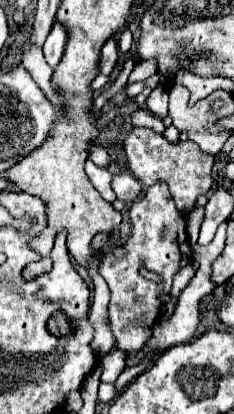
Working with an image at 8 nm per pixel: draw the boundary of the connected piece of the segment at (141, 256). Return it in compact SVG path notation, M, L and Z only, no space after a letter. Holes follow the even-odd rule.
M156 183L148 187L138 201L130 207L130 223L132 235L126 245L110 249L108 235L94 237L94 249L98 249L100 259L99 273L110 285L112 301L110 301L110 327L116 337L116 347L124 349L124 353L136 353L144 347L146 337L150 337L154 323L160 317L162 303L158 295L168 293L172 287L174 275L180 271L180 235L184 235L184 219L176 209L170 191L164 183ZM146 265L152 273L160 275L160 285L154 281L146 281L140 277L140 267Z

